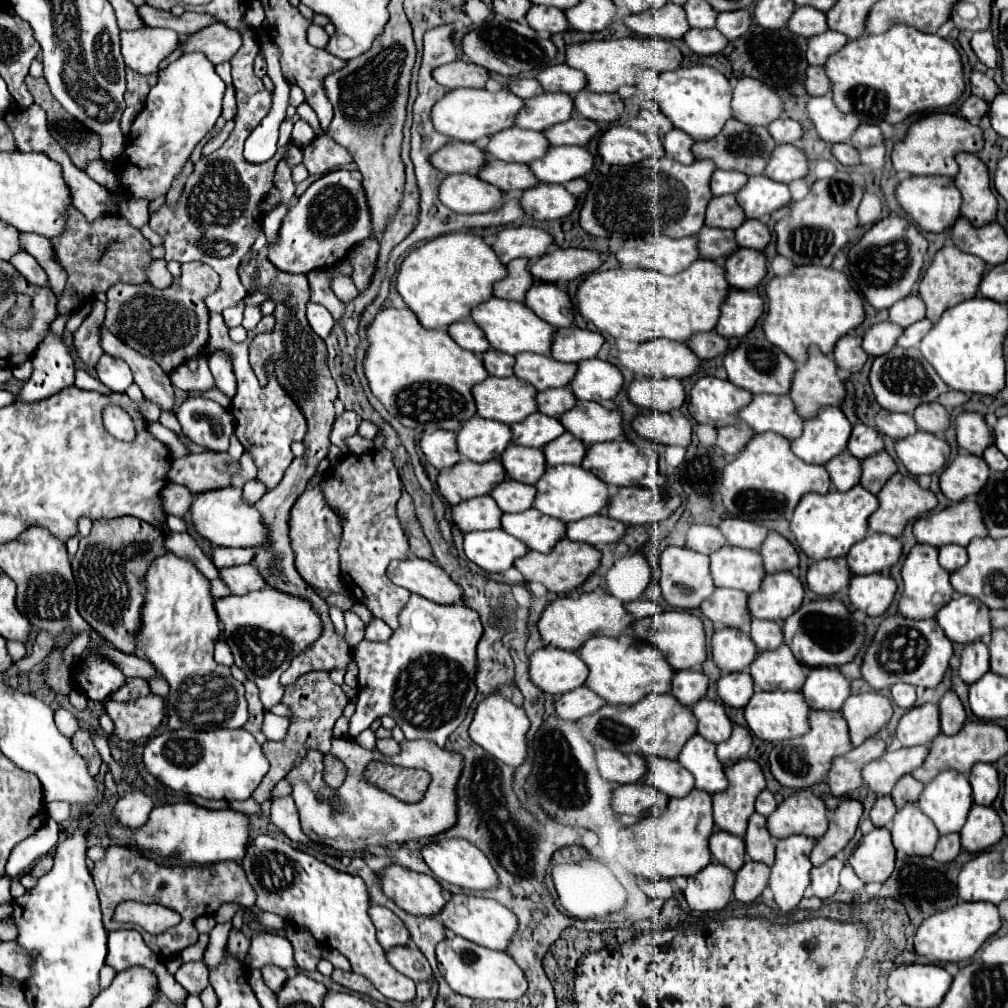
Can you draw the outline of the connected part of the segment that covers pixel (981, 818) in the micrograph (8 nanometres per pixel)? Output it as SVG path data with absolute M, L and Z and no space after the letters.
M972 804L966 824L960 830L962 848L966 852L982 852L1002 838L1002 820L990 806Z

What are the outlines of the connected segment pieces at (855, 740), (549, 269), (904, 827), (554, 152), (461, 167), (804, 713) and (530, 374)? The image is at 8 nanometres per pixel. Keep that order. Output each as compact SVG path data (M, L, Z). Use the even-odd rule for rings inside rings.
M860 692L846 698L840 710L848 722L852 746L876 736L892 718L892 704L880 692Z
M556 248L552 252L546 252L546 256L532 260L528 272L534 276L534 280L554 284L554 282L570 282L582 274L590 274L598 270L600 264L602 264L600 254L594 250Z
M916 804L900 808L892 820L892 842L898 852L908 856L930 856L940 834L934 822Z
M550 146L538 160L528 162L528 168L540 182L564 184L590 172L594 156L582 146Z
M450 142L442 146L434 156L430 156L430 162L434 164L434 168L438 168L444 174L466 172L470 176L476 176L482 164L486 162L486 156L474 144Z
M774 690L774 692L756 692L750 702L744 708L744 716L748 722L748 728L754 736L758 736L760 740L766 742L780 742L786 738L796 738L802 736L810 730L808 724L808 704L804 702L802 692L782 692L782 690Z
M516 354L514 374L520 380L526 380L536 390L548 388L564 388L576 374L576 364L564 364L544 354Z

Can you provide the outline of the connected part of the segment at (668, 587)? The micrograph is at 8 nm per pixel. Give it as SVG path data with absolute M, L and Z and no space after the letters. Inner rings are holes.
M678 546L664 548L660 552L660 588L662 588L664 600L668 602L668 606L672 606L672 608L698 608L698 604L714 592L708 556L692 552L688 548L678 548Z

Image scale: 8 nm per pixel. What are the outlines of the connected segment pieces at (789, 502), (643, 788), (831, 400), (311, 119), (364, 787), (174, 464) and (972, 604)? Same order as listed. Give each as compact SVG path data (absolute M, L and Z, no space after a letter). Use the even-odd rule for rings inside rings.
M774 432L756 434L746 444L746 448L730 464L726 464L722 472L720 496L726 506L726 512L742 520L758 522L760 508L762 508L762 520L778 520L778 518L790 520L798 500L808 492L816 494L830 492L830 478L826 468L802 462L798 456L792 454L790 440Z
M644 782L624 784L612 792L614 812L620 812L620 814L632 814L642 818L654 806L664 808L664 804L666 804L666 796L658 788Z
M810 346L808 360L796 368L788 394L798 416L806 420L820 406L840 406L846 390L836 374L834 360L824 356L816 346Z
M303 102L298 108L297 113L303 118L306 122L312 126L315 130L316 137L324 134L324 130L321 129L319 123L317 123L317 116L315 115L314 110L306 103Z
M334 738L332 740L332 756L340 758L348 768L348 778L340 786L340 790L330 788L322 780L322 758L324 754L318 750L308 750L306 756L294 764L294 768L288 772L286 780L292 784L292 798L296 802L302 832L318 842L332 846L334 850L342 852L362 852L366 846L388 846L392 842L404 844L408 840L420 840L426 836L440 834L448 830L456 822L456 792L454 786L458 782L460 770L462 770L462 756L454 752L454 768L452 768L452 752L438 748L432 742L426 740L414 740L414 742L400 742L402 750L394 756L386 756L380 750L374 748L374 752L362 748L354 738ZM372 760L382 760L396 766L412 766L412 768L424 768L430 772L432 782L426 790L426 796L418 804L404 804L396 800L390 794L384 794L382 790L370 786L362 778L362 770Z
M186 454L172 458L168 480L186 486L192 494L230 486L230 476L238 470L238 462L230 462L228 454Z
M954 596L946 606L938 610L936 622L944 630L944 634L956 644L980 640L992 630L988 608L982 604L980 618L980 600L972 596Z

